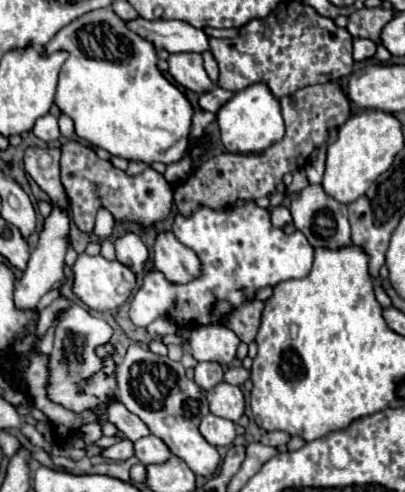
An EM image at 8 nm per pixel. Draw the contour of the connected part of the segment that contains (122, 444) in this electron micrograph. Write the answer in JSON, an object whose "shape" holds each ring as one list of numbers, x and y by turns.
{"shape":[[125,438,125,440,121,440,117,442,117,444,109,446,109,448,103,448,99,456,101,456,101,458,109,458,109,460,115,462,123,462,133,456,133,442]]}

